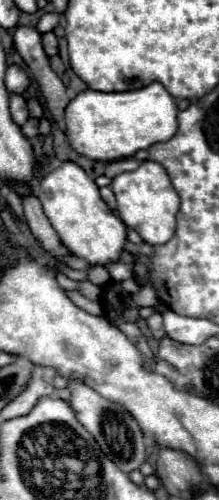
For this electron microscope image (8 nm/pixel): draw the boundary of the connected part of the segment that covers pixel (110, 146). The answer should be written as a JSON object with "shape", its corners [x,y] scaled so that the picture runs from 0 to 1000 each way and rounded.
{"shape":[[[685,166],[676,174],[566,182],[566,186],[457,186],[393,178],[356,186],[301,214],[301,254],[329,294],[447,322],[530,322],[603,314],[639,298],[676,298],[694,286],[776,278],[804,266],[813,210],[795,194],[731,170]]]}

